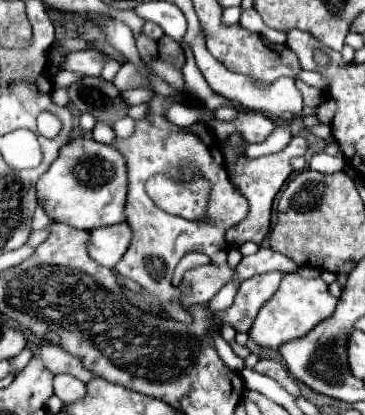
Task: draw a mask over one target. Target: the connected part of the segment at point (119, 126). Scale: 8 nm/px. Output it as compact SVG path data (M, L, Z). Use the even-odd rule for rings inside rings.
M122 117L122 119L118 119L118 121L112 123L112 129L114 129L116 137L128 137L130 131L134 131L134 119Z

